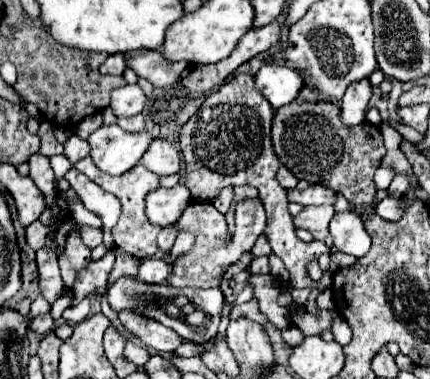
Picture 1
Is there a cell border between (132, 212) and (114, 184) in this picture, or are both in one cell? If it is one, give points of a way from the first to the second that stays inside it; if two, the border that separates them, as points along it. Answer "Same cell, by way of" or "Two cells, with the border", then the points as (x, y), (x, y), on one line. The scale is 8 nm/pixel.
Same cell, by way of (135, 198)

